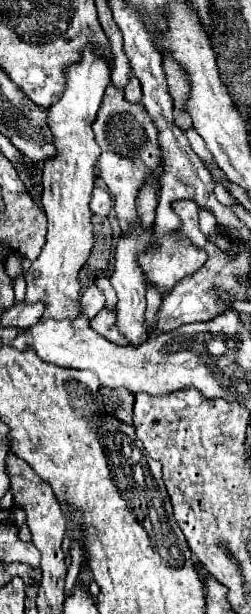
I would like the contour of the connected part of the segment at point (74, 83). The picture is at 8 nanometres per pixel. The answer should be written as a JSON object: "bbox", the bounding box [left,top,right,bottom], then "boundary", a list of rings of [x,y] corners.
{"bbox":[24,47,110,319],"boundary":[[[90,47],[84,49],[82,61],[70,65],[66,71],[66,91],[48,111],[48,125],[54,133],[58,155],[46,161],[42,169],[42,205],[48,215],[48,235],[40,257],[24,273],[26,303],[44,303],[42,319],[76,319],[80,309],[80,281],[78,271],[90,257],[92,239],[92,211],[90,195],[94,189],[94,165],[100,155],[94,141],[92,121],[102,103],[106,85],[110,83],[110,67],[104,59],[96,57]]]}

